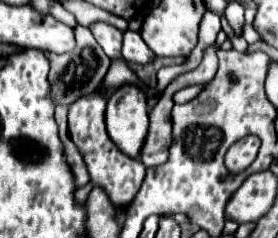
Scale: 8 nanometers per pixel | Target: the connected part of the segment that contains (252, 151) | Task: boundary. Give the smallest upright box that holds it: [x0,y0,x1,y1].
[225,136,261,174]

